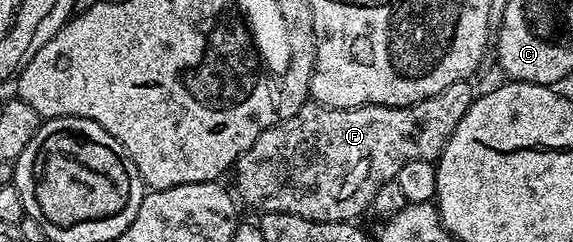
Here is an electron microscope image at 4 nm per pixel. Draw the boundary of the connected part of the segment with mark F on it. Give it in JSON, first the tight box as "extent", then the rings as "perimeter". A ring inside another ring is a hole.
{"extent":[236,81,474,221],"perimeter":[[[468,81],[450,83],[446,91],[417,105],[363,105],[353,109],[331,109],[311,99],[290,119],[262,131],[258,139],[236,161],[236,189],[239,200],[261,214],[289,213],[311,221],[351,221],[363,215],[373,204],[376,192],[387,181],[396,180],[398,171],[414,159],[435,162],[446,147],[454,127],[470,111],[474,100]]]}

